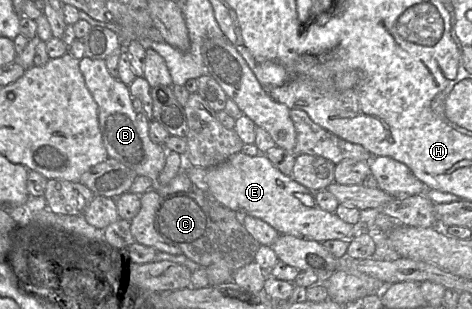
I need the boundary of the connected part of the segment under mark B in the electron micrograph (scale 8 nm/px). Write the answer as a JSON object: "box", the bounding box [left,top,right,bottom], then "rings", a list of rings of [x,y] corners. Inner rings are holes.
{"box":[79,56,165,181],"rings":[[[84,56],[79,61],[79,68],[86,87],[98,105],[99,128],[108,157],[124,164],[138,176],[146,176],[156,181],[165,166],[164,145],[154,143],[150,139],[150,121],[142,105],[141,109],[134,106],[129,86],[110,75],[105,60]]]}

